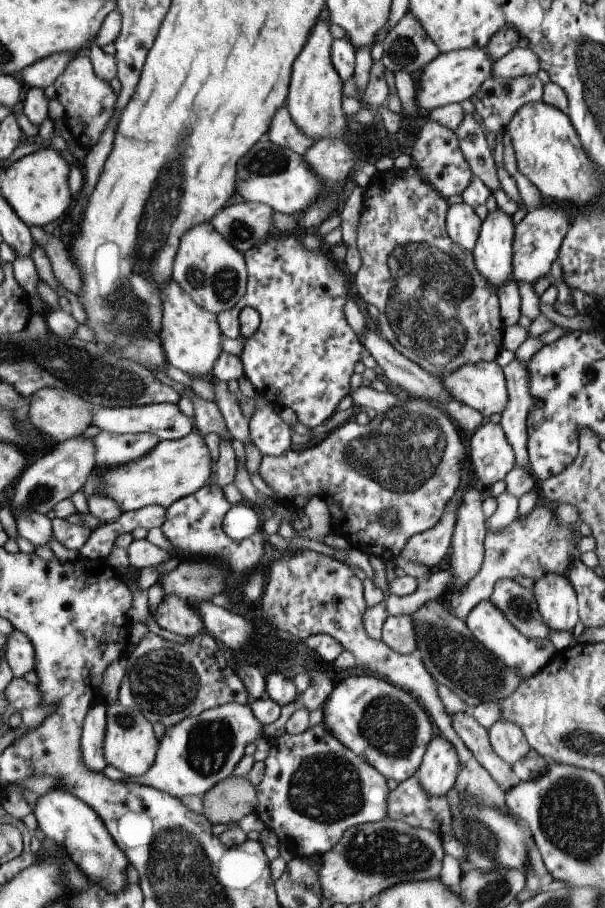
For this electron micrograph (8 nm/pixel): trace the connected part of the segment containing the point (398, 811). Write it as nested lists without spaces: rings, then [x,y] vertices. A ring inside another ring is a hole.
[[[417,775],[410,776],[397,783],[387,795],[386,818],[404,822],[409,826],[427,829],[438,835],[445,835],[453,830],[453,817],[443,795],[431,796],[420,784]]]

